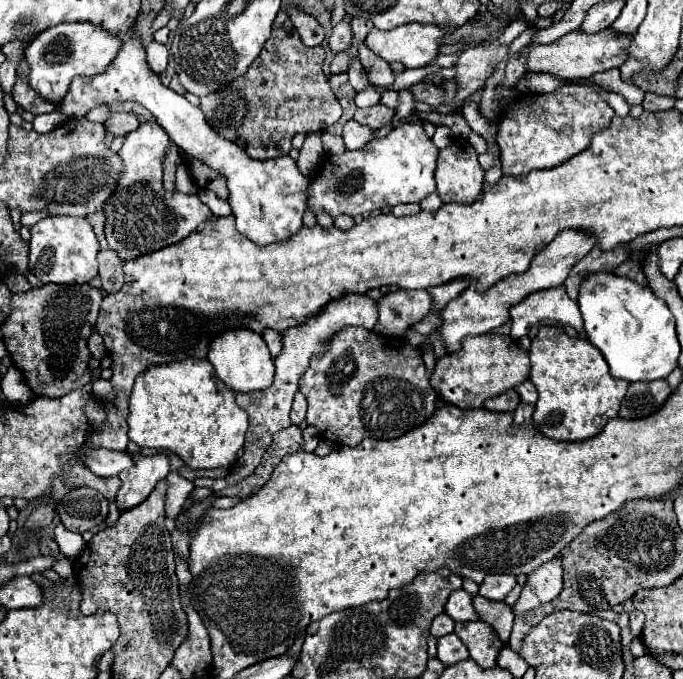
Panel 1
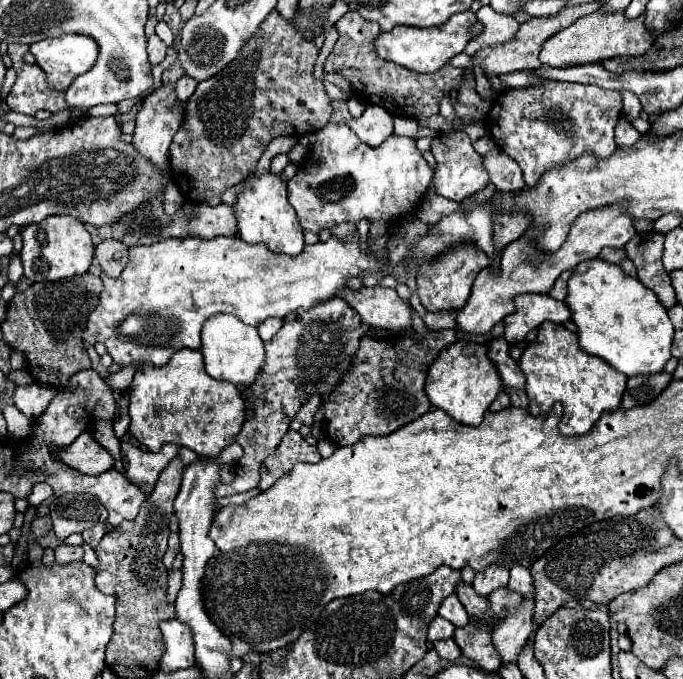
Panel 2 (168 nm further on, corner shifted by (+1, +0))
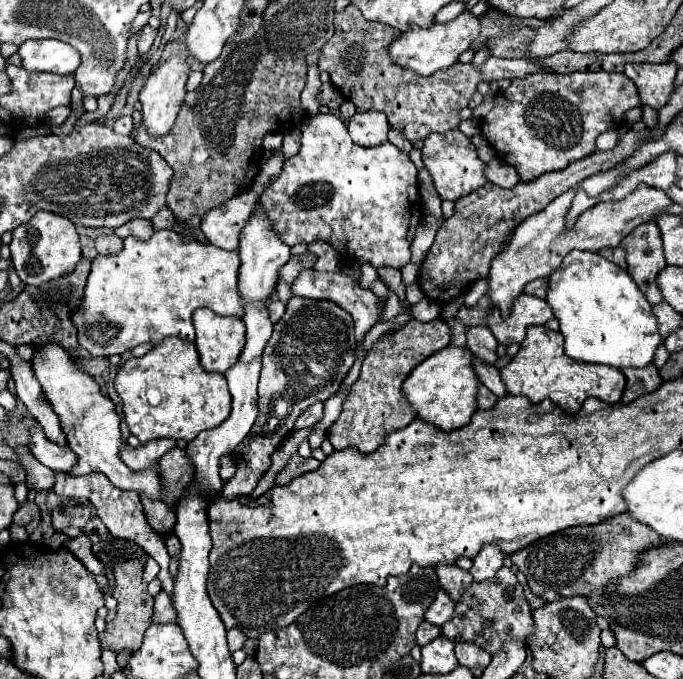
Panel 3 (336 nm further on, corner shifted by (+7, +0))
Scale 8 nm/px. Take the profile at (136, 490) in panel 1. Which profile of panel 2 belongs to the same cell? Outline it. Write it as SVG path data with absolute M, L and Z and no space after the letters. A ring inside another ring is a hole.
M122 442L120 450L122 450L122 464L126 470L126 478L132 484L144 482L146 486L154 486L158 480L158 474L178 454L176 444L164 444L160 452L148 452L148 450L136 448L128 442Z

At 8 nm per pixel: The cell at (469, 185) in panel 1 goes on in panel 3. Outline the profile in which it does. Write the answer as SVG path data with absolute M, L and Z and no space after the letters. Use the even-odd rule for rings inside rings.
M460 130L454 132L446 132L446 134L430 134L424 140L424 148L422 148L422 162L426 166L426 170L432 174L436 192L440 194L442 200L458 200L464 194L470 194L472 190L484 186L488 180L484 176L484 168L486 164L478 158L476 148L472 146L470 138L464 136Z

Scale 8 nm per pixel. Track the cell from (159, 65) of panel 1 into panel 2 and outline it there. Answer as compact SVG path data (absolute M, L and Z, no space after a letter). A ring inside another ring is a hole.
M154 34L148 38L148 56L150 56L150 64L160 64L166 58L166 44Z

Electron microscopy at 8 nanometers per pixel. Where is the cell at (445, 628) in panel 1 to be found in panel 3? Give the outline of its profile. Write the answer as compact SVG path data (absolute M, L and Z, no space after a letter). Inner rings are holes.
M422 622L420 626L418 626L418 632L416 632L416 642L418 642L418 646L424 646L424 644L428 644L428 642L432 642L434 638L438 638L442 634L442 630L438 628L438 626L434 626L434 624L430 624L430 622Z

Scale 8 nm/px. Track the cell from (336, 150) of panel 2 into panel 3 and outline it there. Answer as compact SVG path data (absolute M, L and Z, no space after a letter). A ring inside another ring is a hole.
M316 114L310 118L308 126L302 130L302 146L298 154L284 160L282 172L258 196L258 204L284 244L296 246L300 242L310 244L314 240L322 240L328 242L340 256L350 256L360 264L368 262L374 268L402 268L410 262L410 244L423 218L418 194L418 170L408 154L400 152L390 142L376 148L362 148L354 144L344 120L336 114Z

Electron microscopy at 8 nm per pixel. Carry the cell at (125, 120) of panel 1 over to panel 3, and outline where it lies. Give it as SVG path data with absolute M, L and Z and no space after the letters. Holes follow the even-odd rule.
M120 116L116 122L114 122L114 132L116 134L124 134L124 136L130 136L132 134L132 116Z

